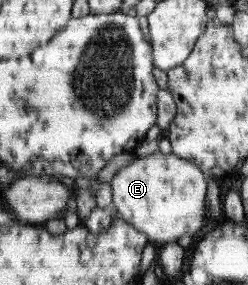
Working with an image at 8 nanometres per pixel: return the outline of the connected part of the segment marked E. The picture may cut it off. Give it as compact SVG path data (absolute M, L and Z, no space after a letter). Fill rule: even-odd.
M158 151L146 158L136 156L133 162L129 166L123 166L110 182L113 193L112 208L124 222L143 232L152 242L171 243L185 234L193 237L209 222L206 215L207 176L192 161L178 158L175 154L162 154Z

